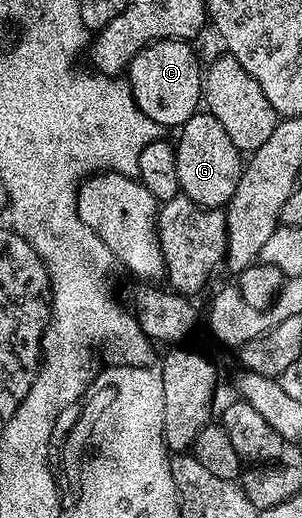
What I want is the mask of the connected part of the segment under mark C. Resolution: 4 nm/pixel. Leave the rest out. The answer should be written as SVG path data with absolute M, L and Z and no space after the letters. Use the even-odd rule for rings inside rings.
M156 40L148 44L129 62L126 79L132 87L132 97L146 114L154 118L161 129L179 129L195 112L202 108L202 64L193 45L187 40Z

